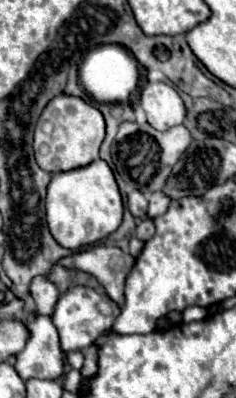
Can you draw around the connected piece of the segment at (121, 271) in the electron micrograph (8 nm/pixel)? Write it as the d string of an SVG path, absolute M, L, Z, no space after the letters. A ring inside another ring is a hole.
M92 246L72 256L60 258L58 266L84 270L98 278L106 288L106 294L122 308L124 306L124 284L126 276L134 266L134 258L116 246Z

